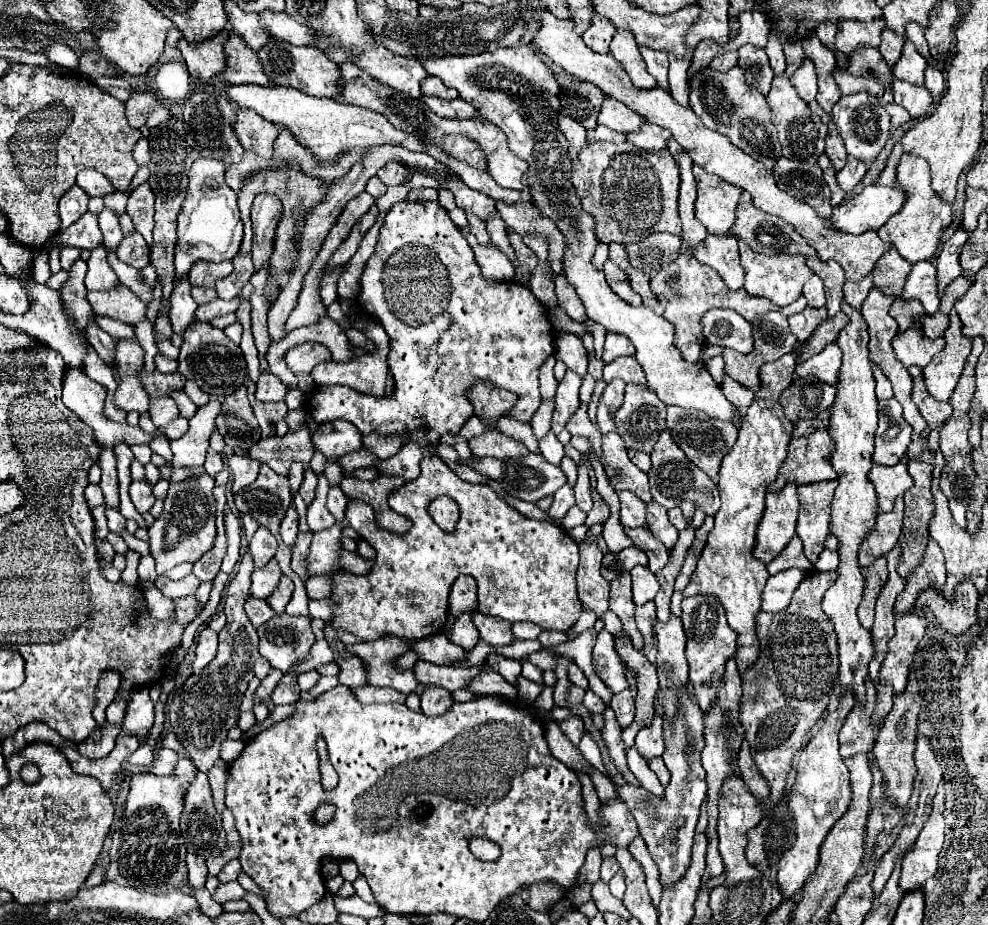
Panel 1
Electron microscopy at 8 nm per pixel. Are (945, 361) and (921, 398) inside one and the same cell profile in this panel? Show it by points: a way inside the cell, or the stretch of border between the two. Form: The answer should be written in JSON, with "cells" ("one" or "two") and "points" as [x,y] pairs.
{"cells":"two","points":[[922,370],[927,391],[929,391],[929,393],[935,399],[938,399],[939,401],[949,402]]}

